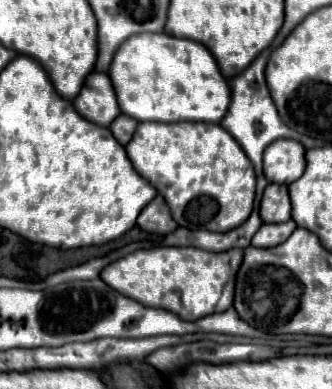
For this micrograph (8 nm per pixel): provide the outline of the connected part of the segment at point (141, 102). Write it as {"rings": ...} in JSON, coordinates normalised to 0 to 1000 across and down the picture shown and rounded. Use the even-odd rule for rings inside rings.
{"rings":[[[416,87],[343,139],[331,201],[361,283],[416,314],[663,314],[693,272],[693,221],[627,123],[506,87]]]}

